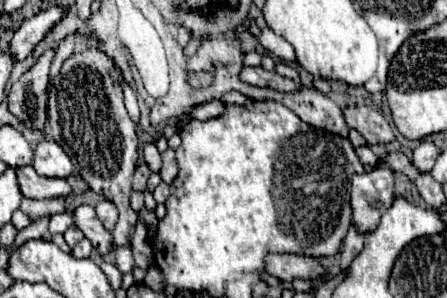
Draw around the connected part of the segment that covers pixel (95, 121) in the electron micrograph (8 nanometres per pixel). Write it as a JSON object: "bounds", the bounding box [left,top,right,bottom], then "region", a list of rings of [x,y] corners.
{"bounds":[48,48,138,246],"region":[[[98,48],[72,54],[52,80],[48,90],[48,124],[52,138],[64,148],[68,158],[74,160],[84,182],[96,192],[104,194],[118,206],[120,218],[112,232],[116,246],[132,242],[138,214],[130,208],[132,174],[138,160],[136,124],[124,108],[122,88],[118,84],[118,70],[108,56]]]}

